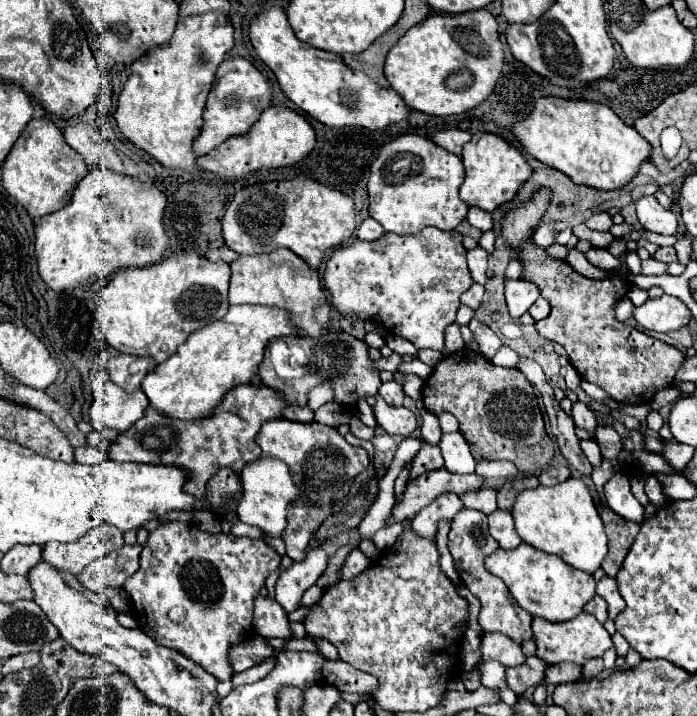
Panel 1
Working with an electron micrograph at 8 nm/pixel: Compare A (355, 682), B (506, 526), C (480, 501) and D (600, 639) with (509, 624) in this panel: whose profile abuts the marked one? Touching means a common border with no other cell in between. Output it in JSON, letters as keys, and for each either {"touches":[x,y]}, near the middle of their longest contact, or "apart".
{"A":"apart","B":{"touches":[489,532]},"C":{"touches":[476,509]},"D":{"touches":[531,629]}}

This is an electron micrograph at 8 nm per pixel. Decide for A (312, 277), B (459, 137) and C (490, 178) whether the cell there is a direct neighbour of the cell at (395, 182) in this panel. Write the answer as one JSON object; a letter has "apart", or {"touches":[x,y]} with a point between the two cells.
{"A":"apart","B":{"touches":[443,147]},"C":{"touches":[462,182]}}

